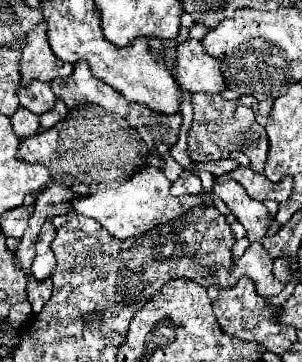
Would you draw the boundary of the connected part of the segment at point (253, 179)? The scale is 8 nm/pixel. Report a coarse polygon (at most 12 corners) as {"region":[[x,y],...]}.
{"region":[[239,167],[229,175],[257,201],[269,199],[275,183],[251,167]]}

